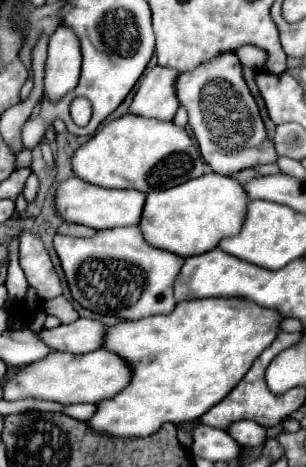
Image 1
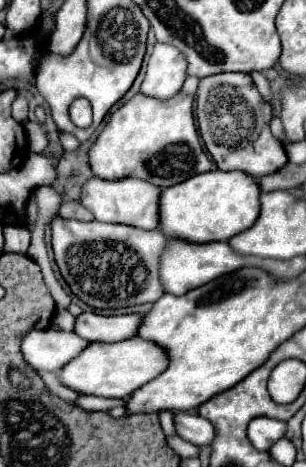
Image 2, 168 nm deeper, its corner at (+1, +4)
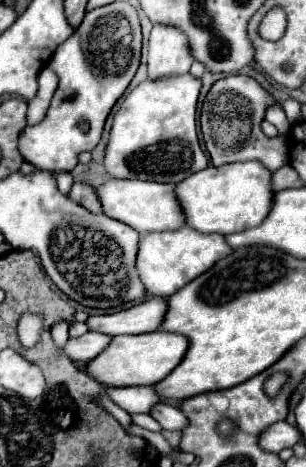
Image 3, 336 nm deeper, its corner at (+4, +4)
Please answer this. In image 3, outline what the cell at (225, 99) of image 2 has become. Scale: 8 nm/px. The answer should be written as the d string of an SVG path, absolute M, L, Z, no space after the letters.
M226 76L212 84L204 98L204 108L200 110L200 130L214 166L256 160L270 172L276 172L278 168L288 164L286 138L268 138L260 128L270 102L272 96L250 76Z

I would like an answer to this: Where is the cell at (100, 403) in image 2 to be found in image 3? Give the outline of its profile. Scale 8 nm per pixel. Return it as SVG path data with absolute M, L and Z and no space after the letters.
M130 414L130 416L132 416L132 422L134 424L142 426L146 430L152 430L152 432L162 432L160 424L156 424L156 420L152 416L148 416L148 414Z

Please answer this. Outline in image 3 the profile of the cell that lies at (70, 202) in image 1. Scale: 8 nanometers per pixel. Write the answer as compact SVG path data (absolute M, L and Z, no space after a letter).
M108 180L106 184L96 188L96 194L102 204L102 212L108 218L120 220L136 228L140 234L164 232L184 226L184 216L174 196L174 184L156 184L156 182L142 182L142 180Z

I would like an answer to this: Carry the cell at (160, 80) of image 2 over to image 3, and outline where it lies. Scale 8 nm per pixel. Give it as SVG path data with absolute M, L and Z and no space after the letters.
M154 26L148 44L148 78L158 80L164 76L182 76L192 66L188 42L178 28Z

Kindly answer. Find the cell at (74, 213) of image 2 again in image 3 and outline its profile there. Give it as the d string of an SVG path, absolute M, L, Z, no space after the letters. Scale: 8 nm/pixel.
M74 184L70 194L68 194L70 200L74 200L76 204L84 206L88 212L92 214L100 214L102 208L100 208L100 202L96 200L96 194L94 194L94 188L88 186L88 184Z

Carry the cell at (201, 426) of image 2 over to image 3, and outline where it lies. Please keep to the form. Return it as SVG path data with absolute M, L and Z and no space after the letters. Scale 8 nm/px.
M164 402L156 404L152 408L150 416L154 420L158 420L164 430L180 430L182 432L188 426L188 418L184 416L184 412L176 406L170 406L170 404L164 404Z

